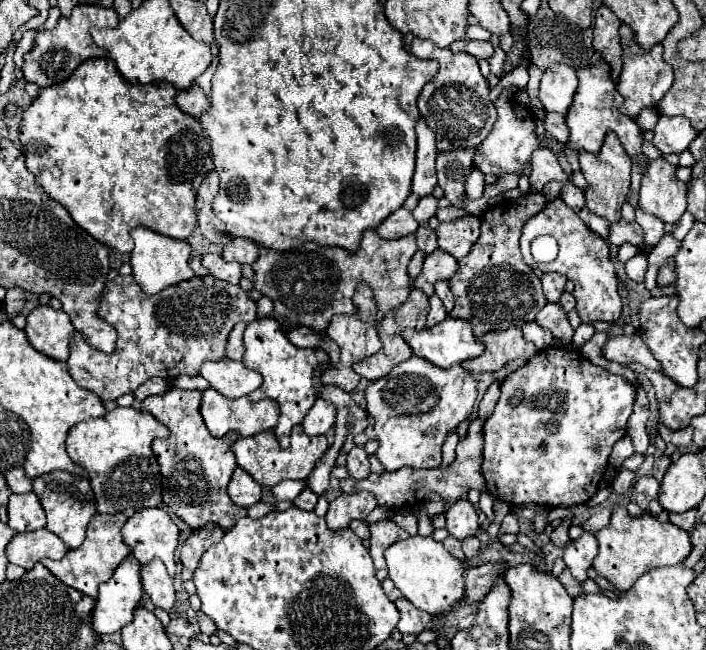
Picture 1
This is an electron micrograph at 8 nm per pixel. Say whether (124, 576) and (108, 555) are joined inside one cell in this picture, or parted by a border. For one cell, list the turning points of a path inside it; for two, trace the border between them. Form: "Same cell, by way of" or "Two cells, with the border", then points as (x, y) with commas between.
Two cells, with the border (96, 599), (99, 594), (99, 587), (108, 582), (114, 575), (116, 568), (131, 555)

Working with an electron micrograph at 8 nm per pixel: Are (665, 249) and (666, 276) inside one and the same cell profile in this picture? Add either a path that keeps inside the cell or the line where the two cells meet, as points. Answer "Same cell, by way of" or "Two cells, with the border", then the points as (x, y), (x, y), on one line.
Two cells, with the border (657, 285), (656, 280), (660, 268), (663, 265), (666, 265), (668, 262), (674, 261)

